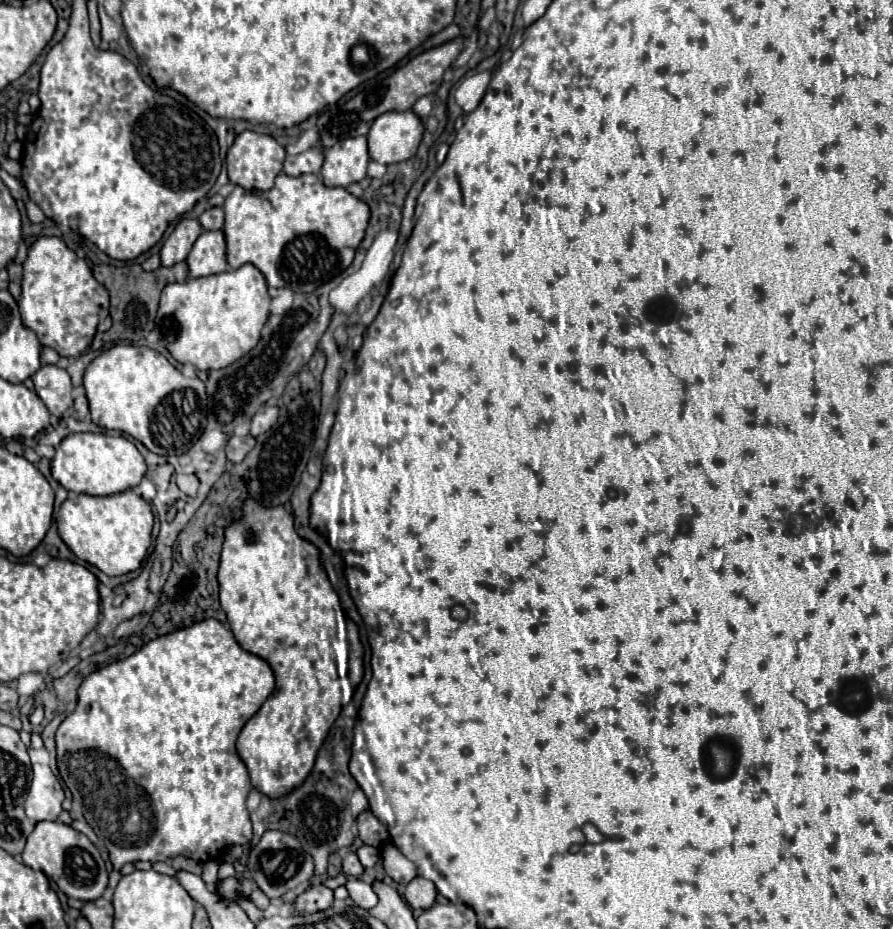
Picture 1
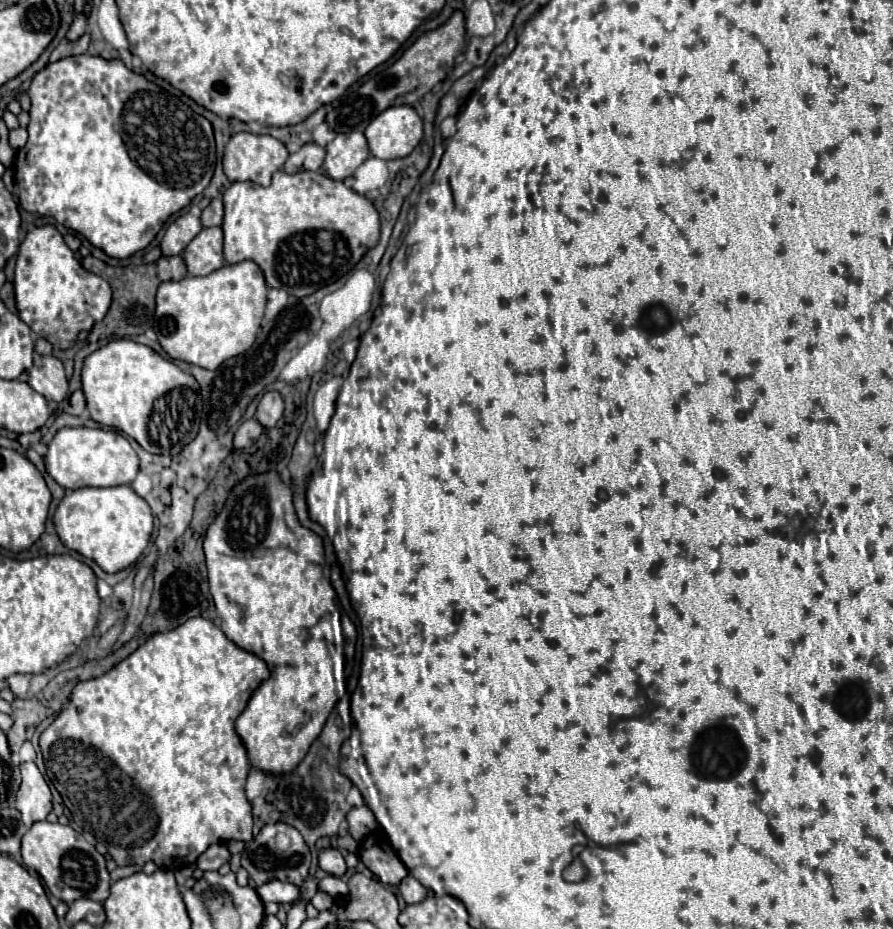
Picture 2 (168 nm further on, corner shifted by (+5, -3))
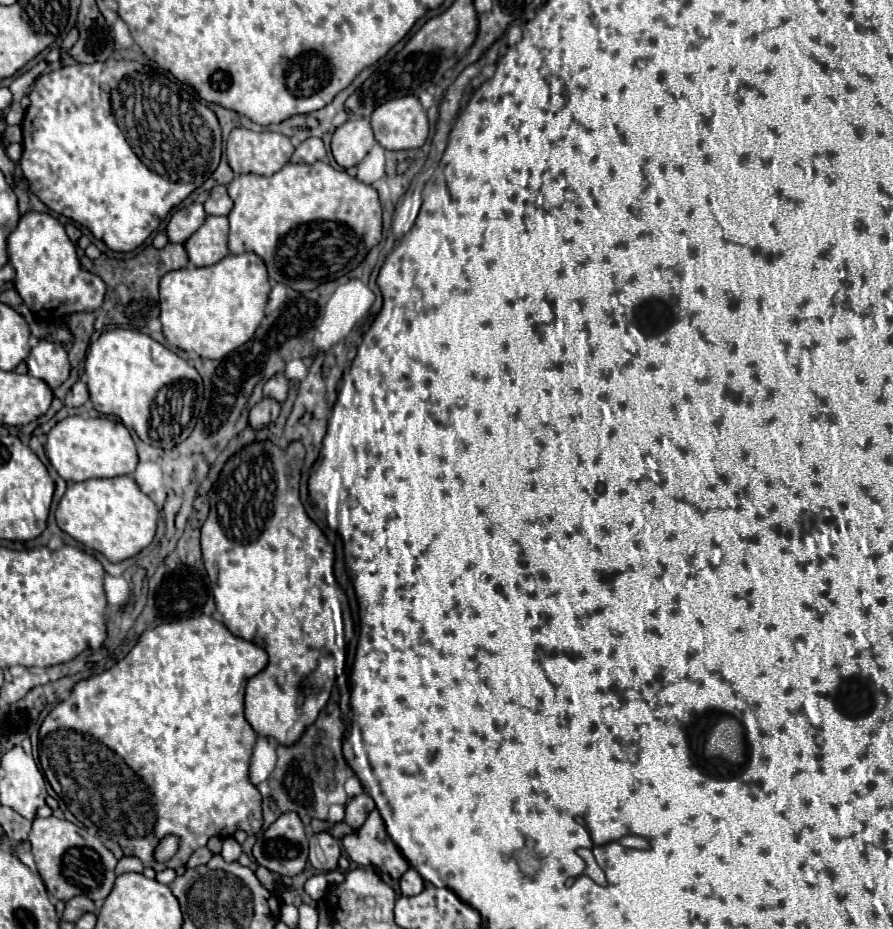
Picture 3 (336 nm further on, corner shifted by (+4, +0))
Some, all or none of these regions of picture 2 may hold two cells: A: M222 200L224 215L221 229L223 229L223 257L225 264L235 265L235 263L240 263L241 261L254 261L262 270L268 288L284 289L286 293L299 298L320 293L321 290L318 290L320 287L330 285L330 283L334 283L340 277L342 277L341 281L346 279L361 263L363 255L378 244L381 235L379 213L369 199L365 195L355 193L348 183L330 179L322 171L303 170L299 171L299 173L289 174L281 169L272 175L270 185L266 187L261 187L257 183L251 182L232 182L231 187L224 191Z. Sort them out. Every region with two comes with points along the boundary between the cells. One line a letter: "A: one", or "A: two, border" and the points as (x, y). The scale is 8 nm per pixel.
A: one

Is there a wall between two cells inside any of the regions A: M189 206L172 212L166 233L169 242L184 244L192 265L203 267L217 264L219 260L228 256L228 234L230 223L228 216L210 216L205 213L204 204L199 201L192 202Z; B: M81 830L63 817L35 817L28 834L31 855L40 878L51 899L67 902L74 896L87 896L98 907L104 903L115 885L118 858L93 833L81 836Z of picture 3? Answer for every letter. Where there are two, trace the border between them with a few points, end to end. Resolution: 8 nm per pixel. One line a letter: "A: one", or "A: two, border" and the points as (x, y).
A: two, border (207, 215), (202, 224), (184, 243)
B: one

